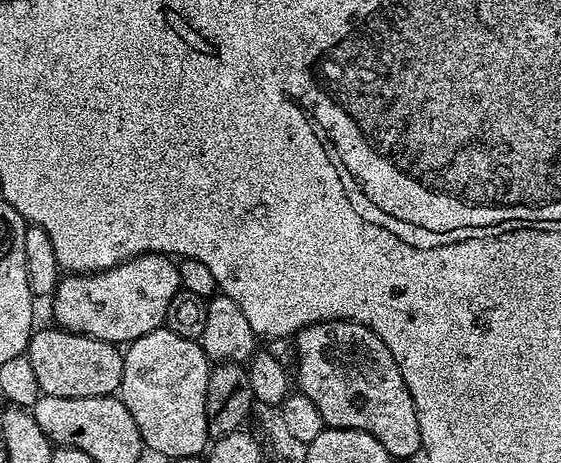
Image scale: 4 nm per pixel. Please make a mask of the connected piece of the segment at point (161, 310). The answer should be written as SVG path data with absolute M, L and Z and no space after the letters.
M144 253L138 258L120 262L111 270L100 270L97 274L70 274L58 282L52 295L54 318L63 330L74 334L86 334L115 344L129 344L140 336L159 329L166 321L168 304L180 288L177 265L165 254Z

